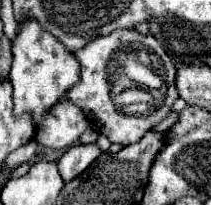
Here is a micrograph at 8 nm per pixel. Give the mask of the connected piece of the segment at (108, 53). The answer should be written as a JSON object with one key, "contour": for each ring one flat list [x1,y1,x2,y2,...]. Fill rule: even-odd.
{"contour":[[114,31,106,37,98,37,94,41,90,41,86,47,82,47,78,53,74,53,78,63,80,63,80,81,78,85,74,85,74,89,70,89,68,93,68,99,78,105,80,109,84,109,84,113,90,117,92,125,102,131,112,143,120,143,120,145,130,145,130,143,136,143,144,137,144,133,148,133,152,127,156,127,162,119,166,119,170,113,172,113,172,105,174,101,178,99,178,91,176,91,176,83,174,83,174,63,170,59,170,55,162,49,162,45,154,39,154,37,144,37,136,31],[128,43,140,43,142,47,148,47,148,49,154,49,156,51,156,57,166,65,166,73,168,73,168,79,164,83,164,87,160,89,152,89,148,91,148,101,142,101,142,103,132,103,132,105,126,105,126,107,118,107,112,99,112,83,110,83,110,73,108,73,108,67,112,63,112,57,114,53,120,51,120,47,128,45]]}

